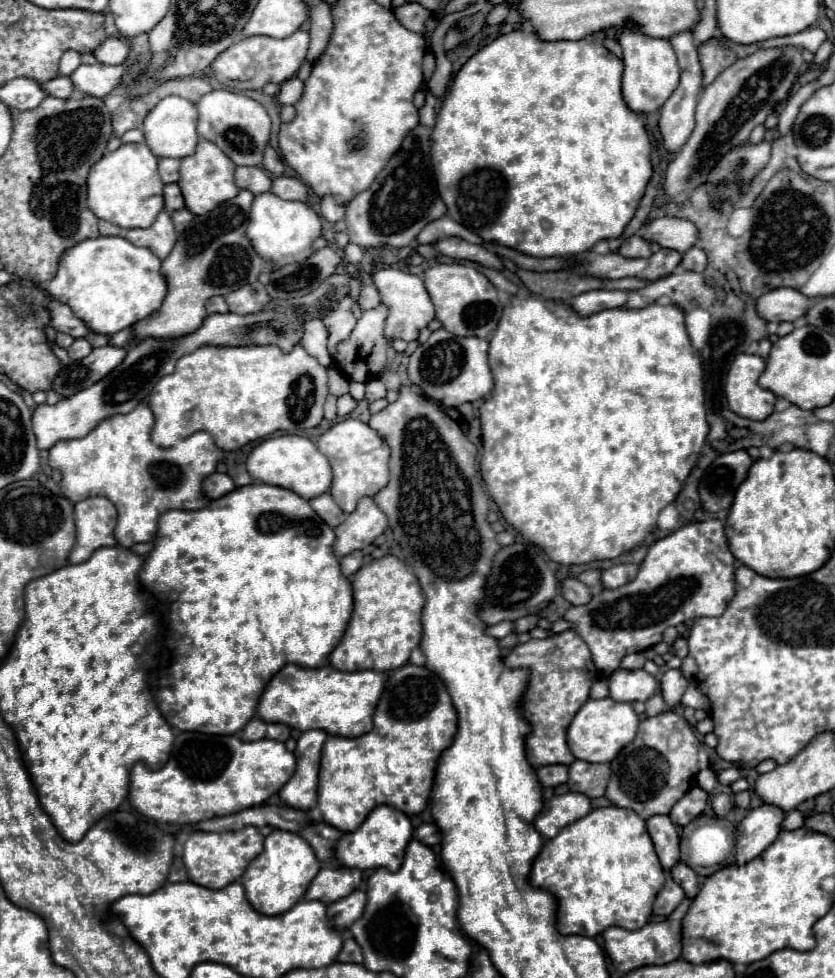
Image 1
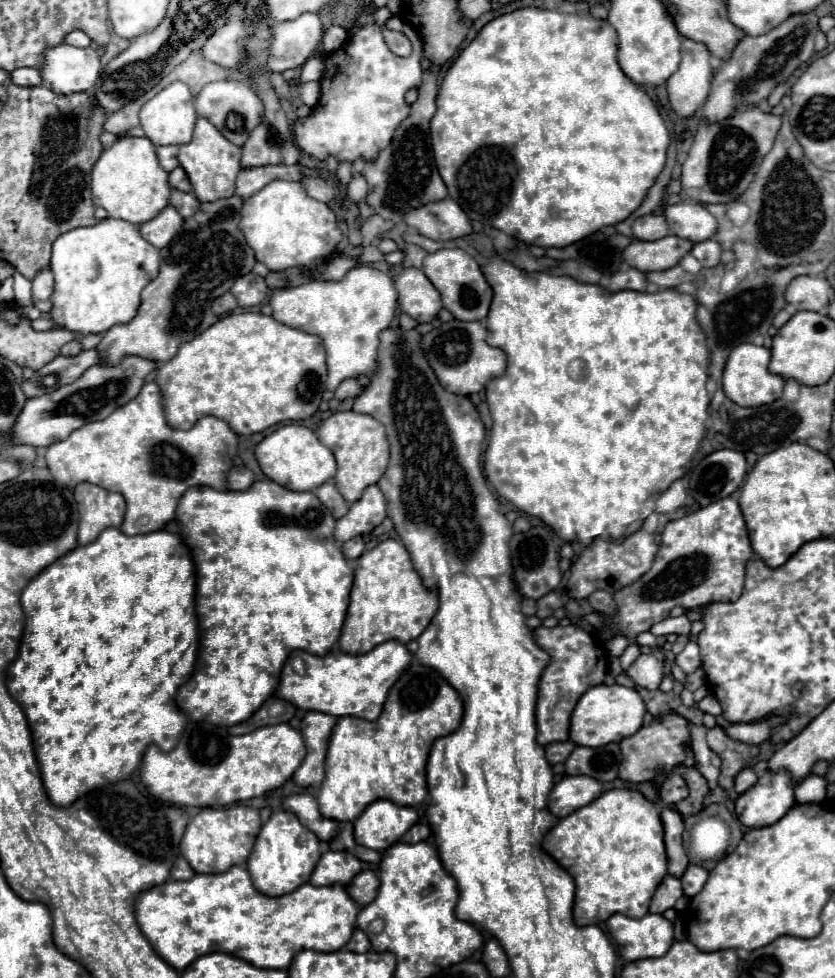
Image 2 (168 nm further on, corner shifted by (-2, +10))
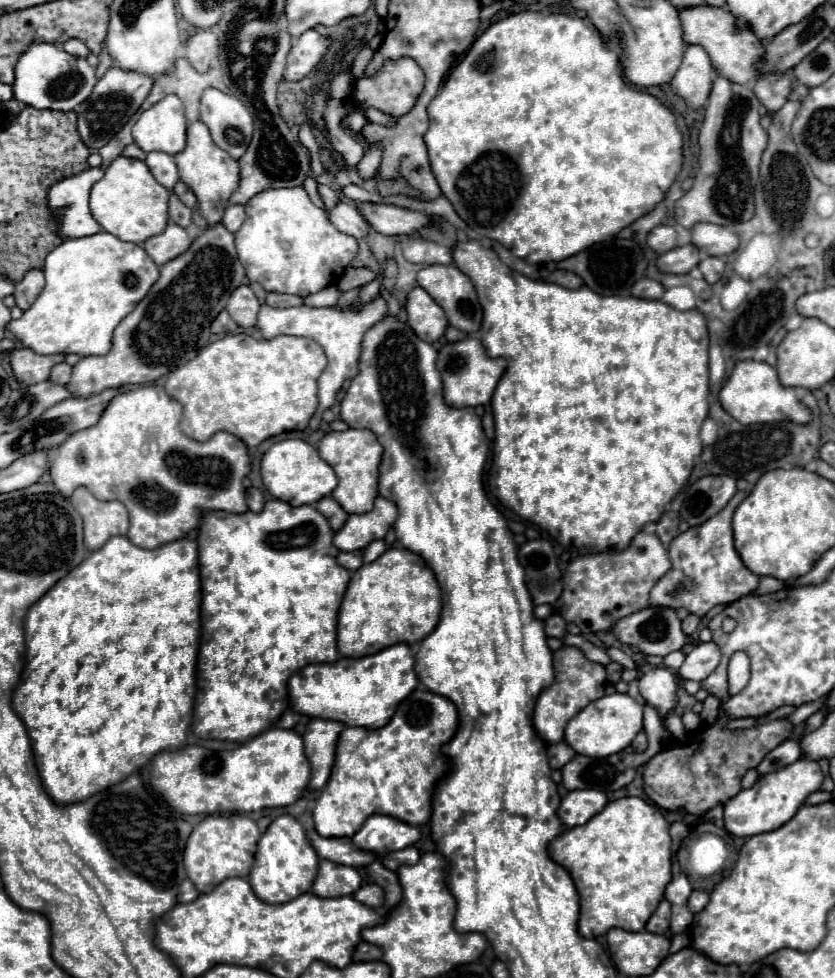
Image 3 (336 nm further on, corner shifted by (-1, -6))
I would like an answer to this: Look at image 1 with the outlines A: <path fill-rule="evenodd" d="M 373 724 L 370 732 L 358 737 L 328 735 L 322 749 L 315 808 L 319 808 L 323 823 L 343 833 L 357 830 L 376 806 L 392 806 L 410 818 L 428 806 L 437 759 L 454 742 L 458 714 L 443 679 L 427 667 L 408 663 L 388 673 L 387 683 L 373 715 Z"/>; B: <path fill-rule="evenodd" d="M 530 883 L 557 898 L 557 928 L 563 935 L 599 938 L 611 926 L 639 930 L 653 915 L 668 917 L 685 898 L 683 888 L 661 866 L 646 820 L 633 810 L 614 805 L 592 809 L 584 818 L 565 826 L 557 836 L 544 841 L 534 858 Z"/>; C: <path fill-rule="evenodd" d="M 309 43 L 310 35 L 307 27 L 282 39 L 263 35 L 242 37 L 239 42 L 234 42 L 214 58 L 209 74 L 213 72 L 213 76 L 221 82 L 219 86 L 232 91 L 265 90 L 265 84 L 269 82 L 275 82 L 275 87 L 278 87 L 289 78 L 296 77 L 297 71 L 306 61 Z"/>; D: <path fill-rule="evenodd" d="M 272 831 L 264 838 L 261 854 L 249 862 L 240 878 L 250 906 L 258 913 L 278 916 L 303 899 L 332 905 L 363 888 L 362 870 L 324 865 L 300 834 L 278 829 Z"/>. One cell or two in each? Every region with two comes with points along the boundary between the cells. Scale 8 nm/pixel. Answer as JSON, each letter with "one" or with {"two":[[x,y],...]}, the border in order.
{"A":"one","B":{"two":[[667,874],[663,885],[652,903],[652,915]]},"C":"one","D":{"two":[[323,864],[304,891],[304,898]]}}

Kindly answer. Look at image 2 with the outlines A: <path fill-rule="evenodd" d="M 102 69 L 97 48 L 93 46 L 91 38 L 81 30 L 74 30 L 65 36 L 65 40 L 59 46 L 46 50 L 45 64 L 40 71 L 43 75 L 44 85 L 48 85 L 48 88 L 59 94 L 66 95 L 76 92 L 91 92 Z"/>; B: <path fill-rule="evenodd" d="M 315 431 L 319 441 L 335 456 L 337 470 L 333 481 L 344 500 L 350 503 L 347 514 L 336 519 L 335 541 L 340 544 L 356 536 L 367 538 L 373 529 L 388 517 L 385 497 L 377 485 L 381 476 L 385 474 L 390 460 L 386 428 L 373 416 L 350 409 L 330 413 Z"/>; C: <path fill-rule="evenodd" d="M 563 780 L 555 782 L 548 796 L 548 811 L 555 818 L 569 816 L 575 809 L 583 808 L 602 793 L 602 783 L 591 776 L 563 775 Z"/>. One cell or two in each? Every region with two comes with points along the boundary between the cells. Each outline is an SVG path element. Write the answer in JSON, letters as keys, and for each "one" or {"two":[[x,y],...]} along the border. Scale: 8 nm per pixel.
{"A":{"two":[[63,41],[77,47],[92,46]]},"B":{"two":[[376,485],[374,483],[369,485],[357,499],[350,503]]},"C":"one"}

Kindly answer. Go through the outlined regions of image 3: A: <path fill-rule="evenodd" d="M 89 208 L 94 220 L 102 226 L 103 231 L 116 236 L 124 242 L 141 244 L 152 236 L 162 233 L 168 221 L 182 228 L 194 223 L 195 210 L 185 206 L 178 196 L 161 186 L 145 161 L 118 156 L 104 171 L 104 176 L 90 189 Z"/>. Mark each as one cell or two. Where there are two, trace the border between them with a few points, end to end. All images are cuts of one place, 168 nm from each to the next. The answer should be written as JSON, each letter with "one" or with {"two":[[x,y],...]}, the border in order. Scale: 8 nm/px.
{"A":{"two":[[172,192],[168,197],[167,211],[169,220]]}}

